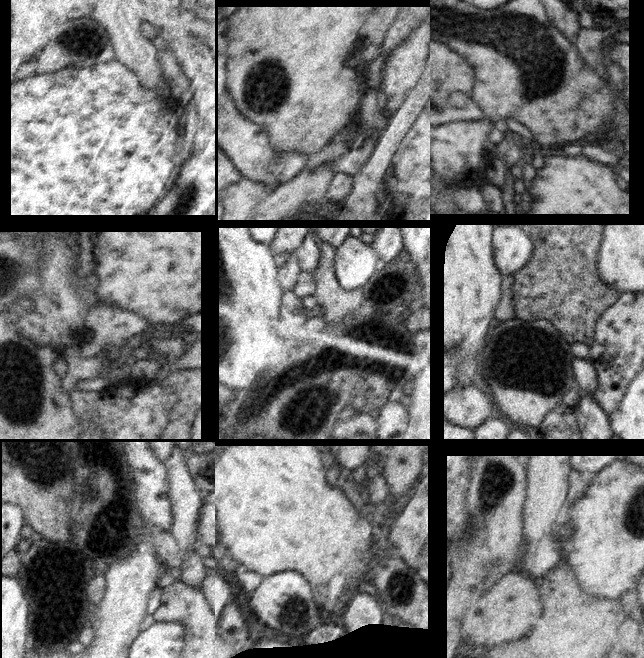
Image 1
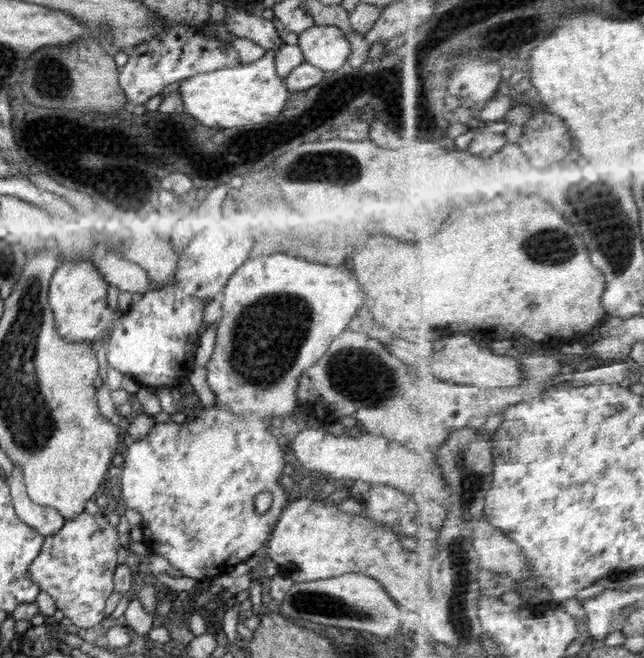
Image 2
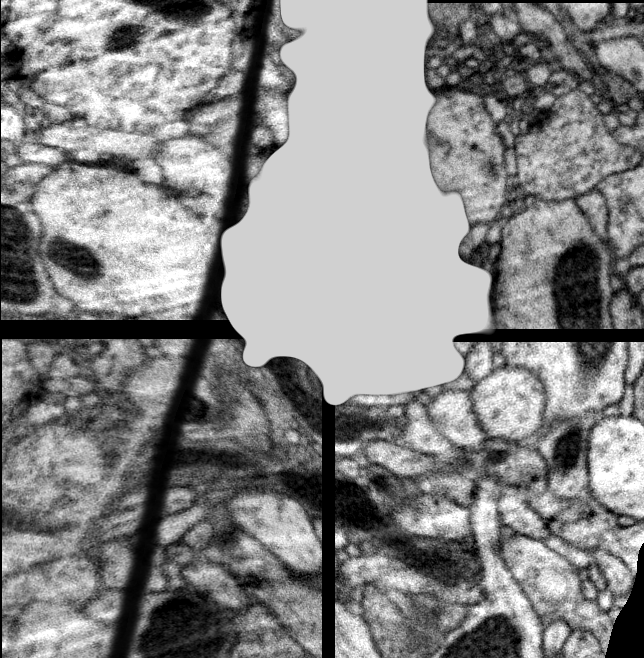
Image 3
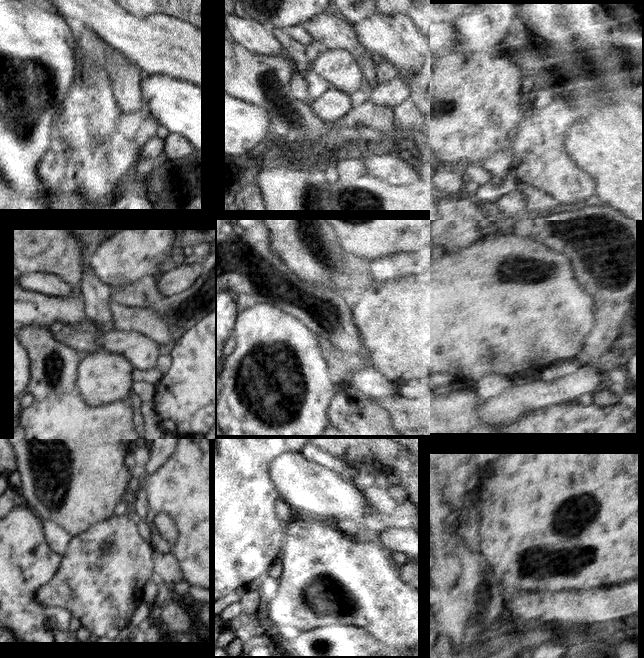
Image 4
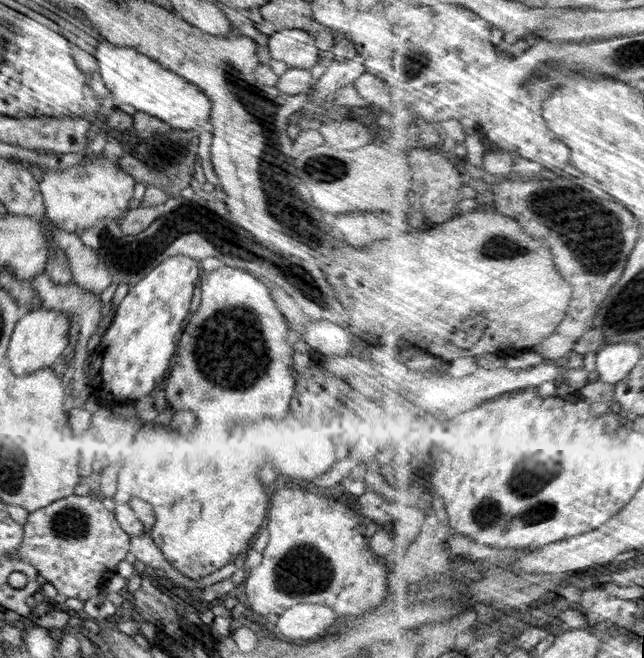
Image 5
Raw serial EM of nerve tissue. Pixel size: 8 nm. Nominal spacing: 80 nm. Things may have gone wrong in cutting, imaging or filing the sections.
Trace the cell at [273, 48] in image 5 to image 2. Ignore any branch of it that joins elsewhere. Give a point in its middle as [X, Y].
[326, 48]

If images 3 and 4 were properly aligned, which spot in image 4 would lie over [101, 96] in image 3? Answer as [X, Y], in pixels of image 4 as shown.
[573, 428]

